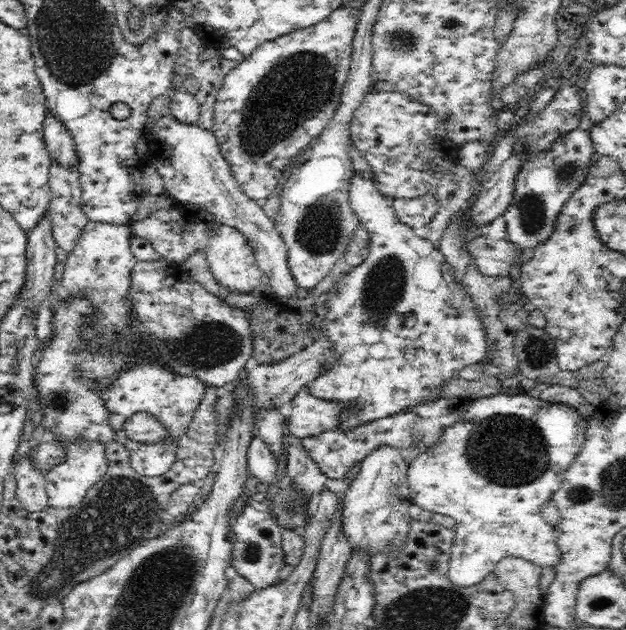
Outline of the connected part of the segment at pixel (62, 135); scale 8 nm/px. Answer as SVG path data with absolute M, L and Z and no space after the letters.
M48 110L43 127L45 146L52 161L63 167L77 166L79 158L70 131Z

